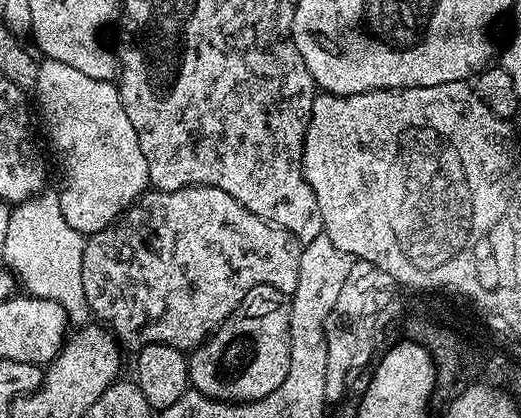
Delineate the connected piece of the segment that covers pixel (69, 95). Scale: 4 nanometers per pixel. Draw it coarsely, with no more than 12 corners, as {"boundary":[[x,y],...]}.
{"boundary":[[39,60],[61,214],[105,230],[151,183],[118,87]]}

